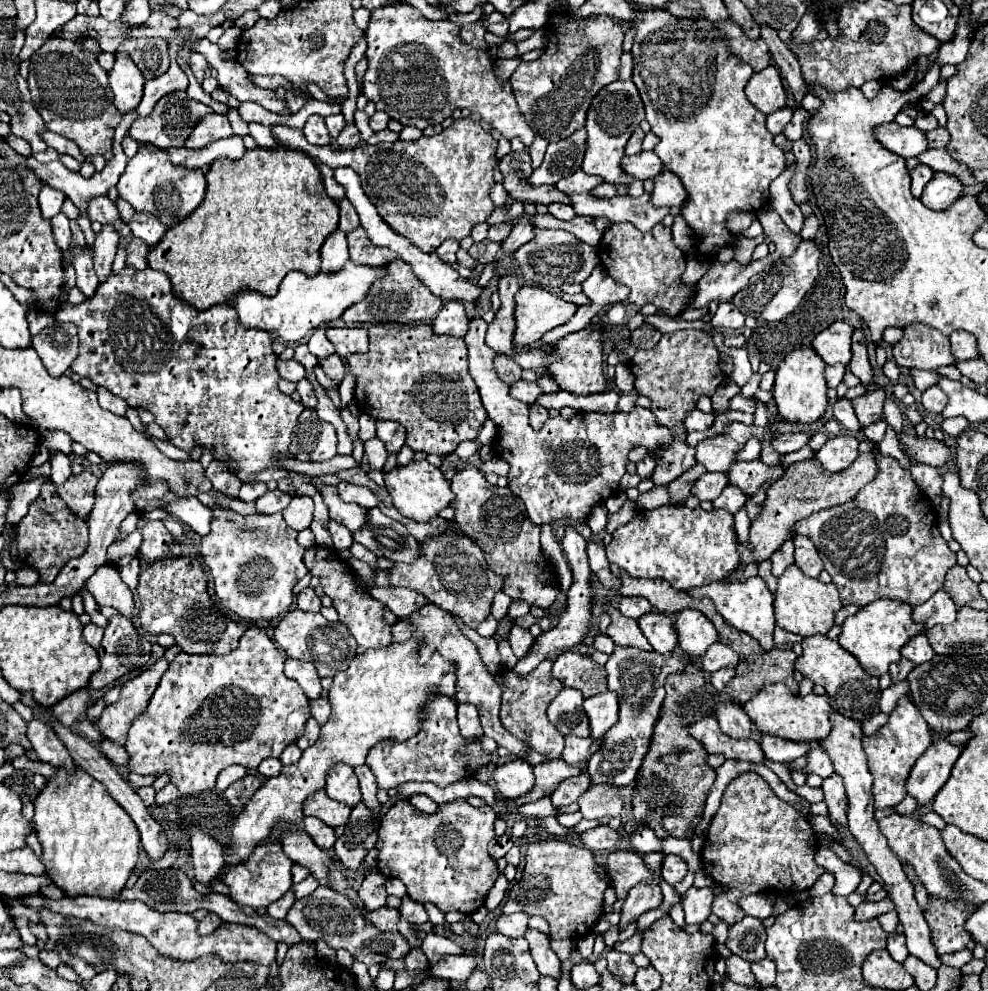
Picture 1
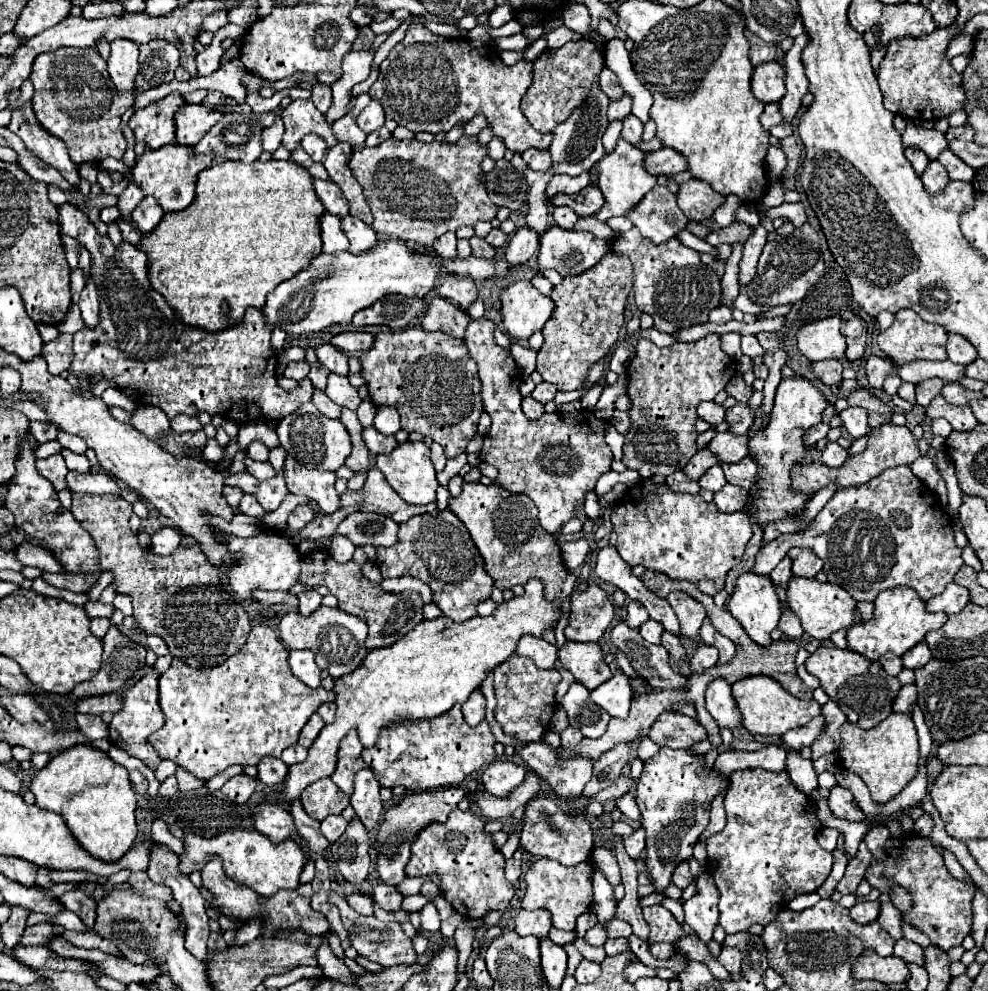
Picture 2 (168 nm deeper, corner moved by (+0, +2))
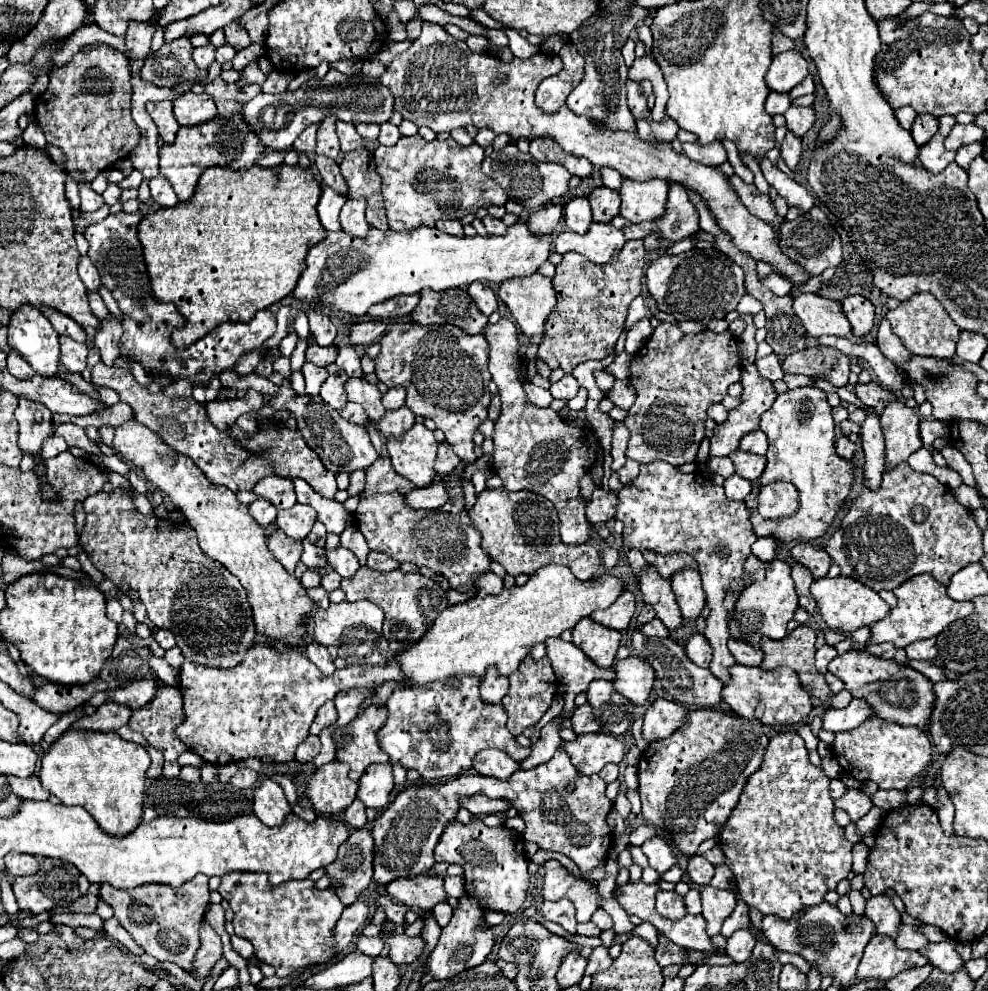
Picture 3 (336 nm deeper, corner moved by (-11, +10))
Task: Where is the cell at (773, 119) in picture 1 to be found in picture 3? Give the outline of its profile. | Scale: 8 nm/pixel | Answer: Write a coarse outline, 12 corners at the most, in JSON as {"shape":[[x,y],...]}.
{"shape":[[770,92],[766,112],[784,114],[790,106],[788,94]]}

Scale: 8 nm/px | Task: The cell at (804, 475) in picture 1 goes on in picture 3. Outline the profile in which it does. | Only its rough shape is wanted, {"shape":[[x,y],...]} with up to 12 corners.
{"shape":[[902,400],[884,408],[886,470],[922,448],[920,418]]}

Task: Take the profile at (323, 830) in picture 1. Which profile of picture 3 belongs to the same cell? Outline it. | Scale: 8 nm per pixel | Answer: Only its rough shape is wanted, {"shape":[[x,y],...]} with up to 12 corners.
{"shape":[[354,800],[342,814],[350,828],[366,826],[366,806]]}

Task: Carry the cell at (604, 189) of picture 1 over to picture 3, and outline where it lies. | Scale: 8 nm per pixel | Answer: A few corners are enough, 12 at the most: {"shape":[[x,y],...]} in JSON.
{"shape":[[606,186],[588,194],[596,222],[620,214],[620,194]]}

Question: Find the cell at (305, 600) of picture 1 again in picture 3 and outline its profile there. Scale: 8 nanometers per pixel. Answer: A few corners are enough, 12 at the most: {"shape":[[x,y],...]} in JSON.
{"shape":[[310,588],[308,596],[316,606],[326,608],[330,604],[328,592],[322,588]]}

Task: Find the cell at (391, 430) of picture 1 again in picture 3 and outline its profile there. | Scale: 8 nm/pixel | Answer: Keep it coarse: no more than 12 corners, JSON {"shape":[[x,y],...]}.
{"shape":[[390,388],[382,396],[386,410],[398,410],[404,406],[406,390]]}

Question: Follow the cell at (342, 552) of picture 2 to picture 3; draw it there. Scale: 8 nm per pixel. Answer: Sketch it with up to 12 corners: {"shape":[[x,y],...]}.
{"shape":[[348,548],[326,554],[328,564],[342,576],[354,576],[358,558]]}

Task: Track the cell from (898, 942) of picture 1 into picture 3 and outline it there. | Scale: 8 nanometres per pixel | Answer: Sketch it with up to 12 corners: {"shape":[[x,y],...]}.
{"shape":[[952,940],[930,942],[918,952],[942,972],[964,966]]}

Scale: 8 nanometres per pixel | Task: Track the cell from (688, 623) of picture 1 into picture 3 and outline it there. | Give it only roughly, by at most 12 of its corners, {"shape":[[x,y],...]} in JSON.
{"shape":[[676,572],[672,592],[686,620],[696,620],[706,606],[700,574]]}

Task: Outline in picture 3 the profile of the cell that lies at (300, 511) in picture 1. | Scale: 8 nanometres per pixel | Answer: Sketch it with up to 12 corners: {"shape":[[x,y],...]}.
{"shape":[[308,504],[280,510],[276,526],[304,540],[316,522]]}

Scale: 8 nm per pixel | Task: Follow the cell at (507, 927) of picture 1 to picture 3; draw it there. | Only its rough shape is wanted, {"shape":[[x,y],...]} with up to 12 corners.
{"shape":[[566,898],[542,902],[542,918],[576,934],[574,904]]}

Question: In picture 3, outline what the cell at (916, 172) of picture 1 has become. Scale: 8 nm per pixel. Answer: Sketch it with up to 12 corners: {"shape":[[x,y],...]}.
{"shape":[[930,114],[918,116],[912,126],[914,142],[928,144],[938,130]]}

